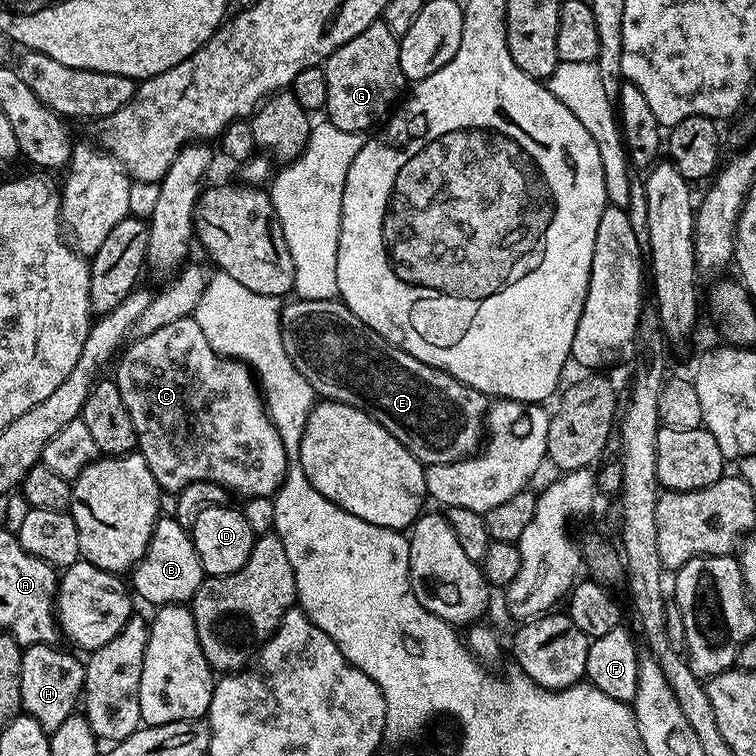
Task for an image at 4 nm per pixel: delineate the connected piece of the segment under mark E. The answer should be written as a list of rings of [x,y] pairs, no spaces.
[[[289,299],[280,310],[280,329],[282,346],[286,354],[290,354],[290,362],[294,362],[298,374],[310,382],[317,397],[337,400],[370,414],[370,418],[386,426],[386,430],[390,430],[390,434],[394,434],[394,438],[398,438],[398,442],[402,442],[402,446],[406,446],[421,464],[427,466],[462,460],[481,447],[486,413],[490,407],[489,397],[426,362],[418,362],[414,354],[406,354],[406,350],[370,330],[370,326],[362,323],[339,299]]]

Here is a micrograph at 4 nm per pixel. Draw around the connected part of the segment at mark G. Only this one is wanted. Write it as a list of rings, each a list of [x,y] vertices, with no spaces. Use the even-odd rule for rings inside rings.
[[[382,19],[366,26],[366,30],[350,38],[350,42],[338,46],[338,50],[328,56],[322,67],[326,74],[324,108],[328,112],[327,123],[347,132],[367,133],[375,129],[393,111],[394,105],[401,99],[400,87],[406,84],[402,74],[399,39]]]

